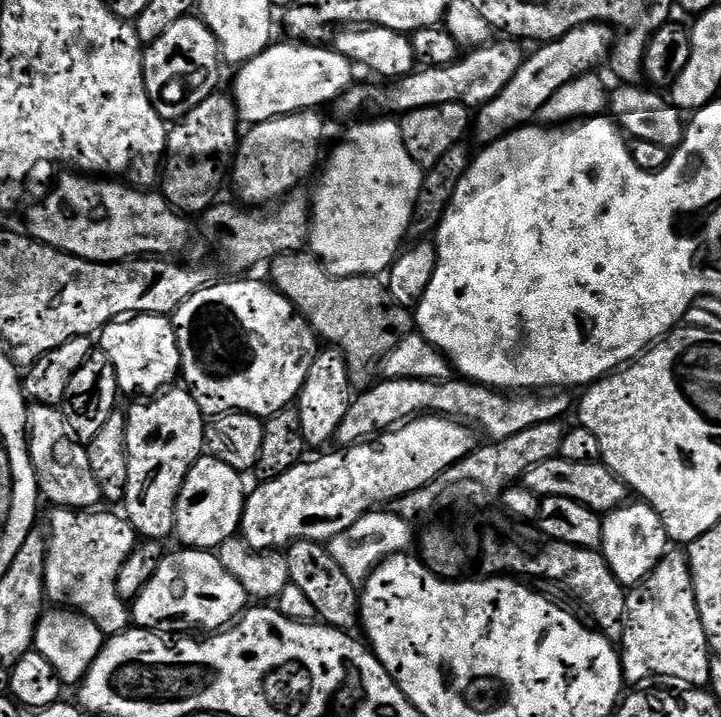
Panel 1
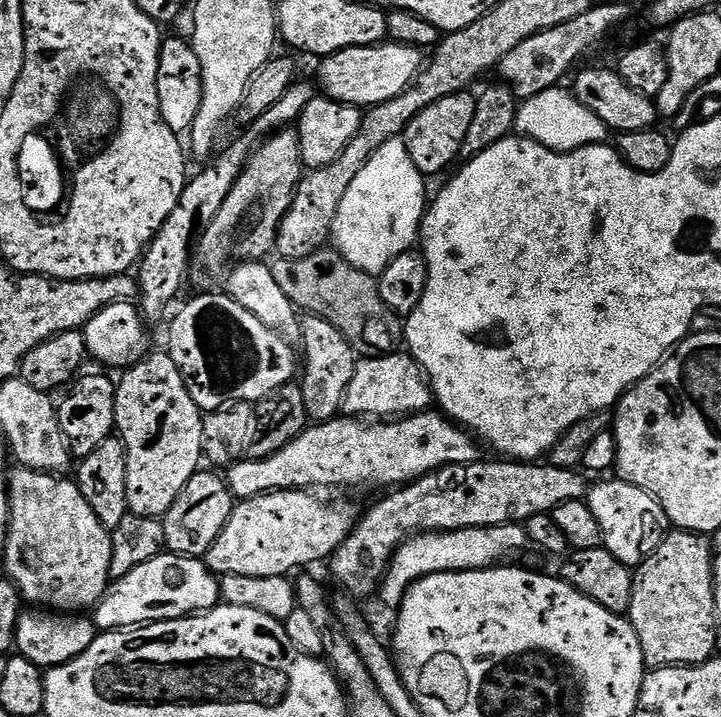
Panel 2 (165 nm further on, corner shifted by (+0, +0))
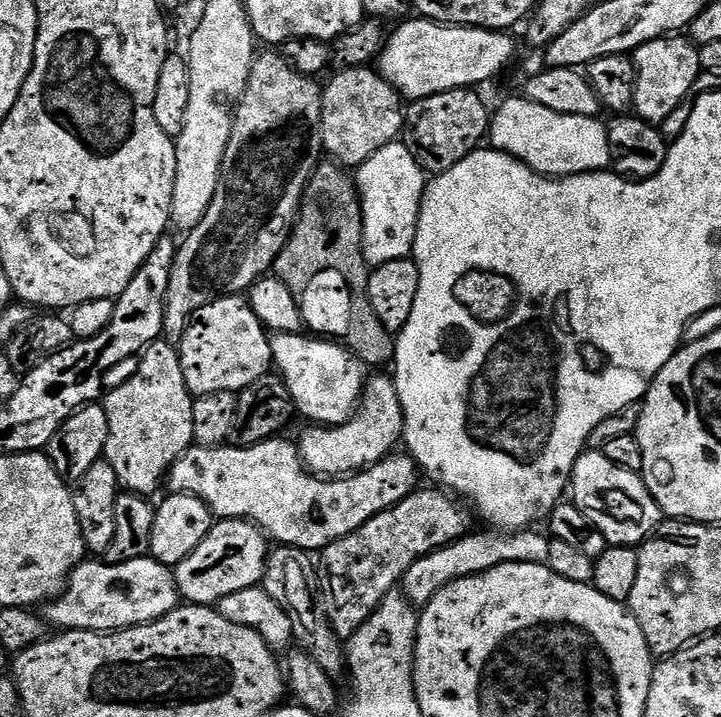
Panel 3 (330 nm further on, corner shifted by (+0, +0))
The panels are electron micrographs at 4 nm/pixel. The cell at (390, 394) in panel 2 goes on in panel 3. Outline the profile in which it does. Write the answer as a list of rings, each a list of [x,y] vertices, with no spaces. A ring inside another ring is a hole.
[[[388,376],[367,377],[360,406],[345,424],[308,426],[298,439],[300,459],[313,476],[339,478],[369,468],[397,451],[404,439],[404,411],[398,398],[395,379]]]

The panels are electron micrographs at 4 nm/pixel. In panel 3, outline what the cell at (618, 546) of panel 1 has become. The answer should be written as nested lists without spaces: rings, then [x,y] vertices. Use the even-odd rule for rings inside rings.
[[[586,450],[577,458],[570,481],[570,496],[612,546],[639,546],[662,523],[662,513],[656,504],[656,497],[650,494],[643,475],[610,462],[610,458],[606,458],[600,450]]]

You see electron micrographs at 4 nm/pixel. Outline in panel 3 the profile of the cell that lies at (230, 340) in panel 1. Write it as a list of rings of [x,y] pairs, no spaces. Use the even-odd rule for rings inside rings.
[[[243,295],[223,296],[221,300],[210,302],[202,306],[188,323],[188,329],[184,332],[183,338],[178,341],[180,354],[180,365],[182,374],[186,378],[186,386],[193,397],[209,396],[219,392],[241,393],[246,386],[258,382],[261,378],[269,375],[273,367],[272,342],[265,325],[254,314],[249,301]]]

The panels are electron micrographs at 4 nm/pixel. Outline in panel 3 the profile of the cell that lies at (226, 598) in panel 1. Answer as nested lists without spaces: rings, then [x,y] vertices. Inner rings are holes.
[[[151,558],[121,564],[92,563],[96,564],[79,564],[63,596],[47,605],[46,620],[49,625],[57,624],[60,630],[111,634],[126,628],[137,628],[140,624],[153,624],[155,620],[170,615],[181,603],[175,571],[167,564]]]

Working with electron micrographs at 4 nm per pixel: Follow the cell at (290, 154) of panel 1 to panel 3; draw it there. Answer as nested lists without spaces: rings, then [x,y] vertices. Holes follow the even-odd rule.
[[[372,66],[341,68],[329,84],[323,85],[322,110],[320,111],[320,139],[325,153],[345,169],[355,170],[369,160],[382,146],[397,143],[406,123],[406,104],[396,87]]]

